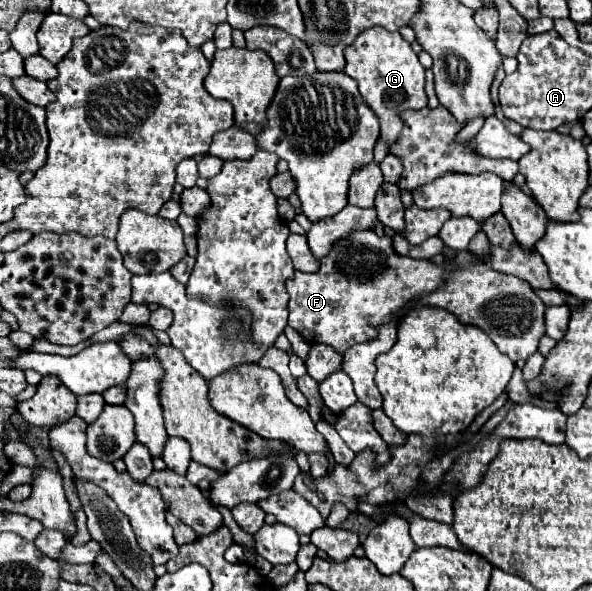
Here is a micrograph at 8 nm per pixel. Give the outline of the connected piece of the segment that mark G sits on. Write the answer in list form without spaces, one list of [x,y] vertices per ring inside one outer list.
[[[369,28],[361,32],[355,42],[345,48],[345,62],[345,74],[357,80],[363,100],[381,120],[381,136],[377,140],[373,158],[377,164],[381,164],[381,158],[385,158],[387,154],[387,146],[395,142],[397,134],[403,128],[399,114],[427,106],[427,96],[423,90],[425,68],[421,66],[417,54],[411,50],[409,42],[405,42],[399,32],[389,32],[385,28]]]

